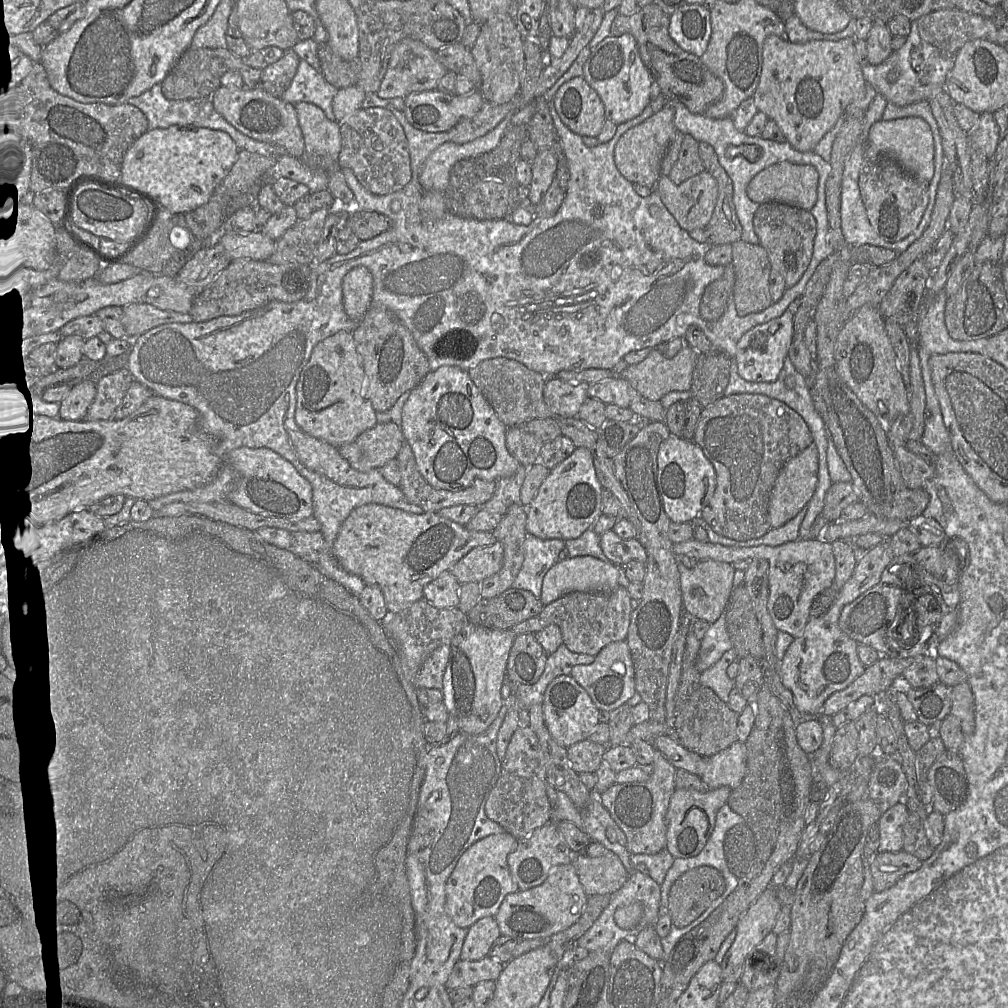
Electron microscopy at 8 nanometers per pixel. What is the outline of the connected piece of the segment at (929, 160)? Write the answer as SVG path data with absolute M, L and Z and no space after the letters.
M918 117L880 120L869 131L869 144L880 154L894 160L903 170L929 184L934 175L934 141L929 125Z

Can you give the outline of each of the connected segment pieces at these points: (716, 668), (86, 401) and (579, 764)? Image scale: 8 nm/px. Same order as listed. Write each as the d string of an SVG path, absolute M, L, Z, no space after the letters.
M732 648L709 669L700 673L700 685L711 688L725 703L728 702L729 694L735 687L735 680L727 675L727 668L735 660L738 660L738 654L735 648Z
M81 382L72 386L60 402L59 418L68 421L83 420L96 394L96 383Z
M586 739L567 748L567 756L572 769L580 773L595 773L603 762L608 746Z

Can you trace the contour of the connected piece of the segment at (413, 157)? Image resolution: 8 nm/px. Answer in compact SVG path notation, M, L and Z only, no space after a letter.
M388 104L385 109L395 116L403 128L410 158L410 181L419 179L421 168L429 154L444 142L449 141L448 131L436 133L422 131L413 127L405 118L403 112L391 104Z

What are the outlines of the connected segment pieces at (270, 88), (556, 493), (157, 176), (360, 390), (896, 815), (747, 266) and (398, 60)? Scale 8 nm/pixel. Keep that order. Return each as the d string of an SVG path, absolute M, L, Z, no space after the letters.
M286 50L276 62L262 69L262 75L257 88L271 96L280 98L288 89L297 71L299 57L293 50Z
M586 448L573 453L550 470L527 508L526 530L540 539L564 541L580 537L602 515L602 485L599 482L593 457Z
M193 124L149 129L125 152L119 180L150 194L170 212L185 214L209 201L239 151L233 139L220 130Z
M339 331L314 347L296 384L295 422L303 432L335 447L351 443L378 423L376 411L365 399L365 375L352 332Z
M905 801L885 810L878 822L879 844L877 852L899 852L903 848L903 826L908 818Z
M742 239L732 245L732 265L735 271L733 302L740 317L767 309L773 302L769 289L771 264L760 244Z
M404 38L397 42L390 54L385 75L376 95L382 99L405 98L411 93L435 90L439 80L448 72L438 60L436 51L419 40Z

